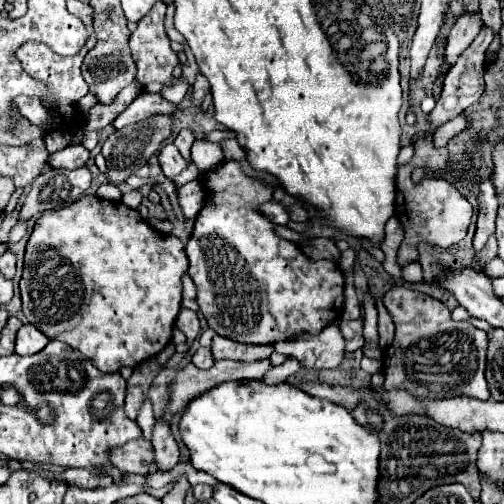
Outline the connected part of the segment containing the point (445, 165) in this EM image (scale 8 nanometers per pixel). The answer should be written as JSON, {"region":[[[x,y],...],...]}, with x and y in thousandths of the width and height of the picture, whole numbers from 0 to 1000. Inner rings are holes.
{"region":[[[857,272],[837,276],[837,284],[821,284],[821,296],[825,296],[825,304],[821,304],[817,319],[813,319],[817,335],[825,335],[825,331],[845,331],[845,335],[861,335],[861,339],[893,335],[889,296],[885,292],[865,296],[857,288]]]}

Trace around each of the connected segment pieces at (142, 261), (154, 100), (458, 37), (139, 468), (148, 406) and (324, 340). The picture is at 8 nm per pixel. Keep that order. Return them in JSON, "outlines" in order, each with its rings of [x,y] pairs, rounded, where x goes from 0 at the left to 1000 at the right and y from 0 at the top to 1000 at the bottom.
{"outlines":[[[[163,391],[135,411],[87,423],[71,438],[52,486],[48,546],[40,558],[44,613],[56,637],[95,673],[127,677],[143,692],[155,692],[171,712],[183,712],[198,736],[230,740],[238,728],[274,728],[337,681],[345,633],[361,601],[361,546],[369,538],[373,510],[353,470],[325,470],[302,454],[270,415],[238,399]]],[[[278,185],[262,204],[258,204],[258,212],[242,224],[242,228],[234,228],[230,236],[226,236],[226,244],[222,244],[222,252],[230,256],[230,260],[238,260],[242,252],[250,252],[250,248],[258,248],[258,244],[278,244],[278,240],[286,240],[286,236],[294,236],[294,232],[302,232],[302,228],[313,228],[313,224],[325,224],[325,228],[333,228],[333,224],[349,224],[349,216],[353,216],[353,208],[345,208],[345,204],[333,204],[329,196],[321,196],[313,185]]],[[[913,30],[893,62],[889,85],[885,85],[885,101],[881,101],[881,121],[889,125],[889,137],[905,125],[905,117],[917,109],[917,101],[940,81],[940,73],[948,69],[956,46],[944,30]]],[[[286,867],[254,875],[250,883],[226,887],[218,895],[218,919],[230,931],[238,931],[238,938],[250,942],[290,942],[302,911],[306,911],[302,883]]],[[[286,792],[286,800],[282,800],[282,808],[278,808],[278,819],[274,819],[270,839],[274,839],[274,843],[278,843],[278,851],[282,851],[282,863],[286,863],[290,871],[298,871],[298,867],[302,867],[306,839],[310,839],[306,819],[302,819],[302,800],[298,800],[298,792]]],[[[655,641],[631,665],[591,665],[583,677],[548,681],[548,700],[587,708],[607,732],[667,732],[683,712],[683,669],[671,641]]]]}

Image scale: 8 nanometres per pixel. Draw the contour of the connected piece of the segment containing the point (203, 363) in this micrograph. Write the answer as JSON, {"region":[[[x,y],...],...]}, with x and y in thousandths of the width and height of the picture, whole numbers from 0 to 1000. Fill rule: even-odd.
{"region":[[[397,688],[385,704],[381,704],[381,720],[389,724],[389,728],[397,728],[397,732],[413,732],[413,728],[421,728],[421,720],[425,720],[425,712],[421,712],[421,700],[417,700],[417,692],[405,692],[405,688]]]}

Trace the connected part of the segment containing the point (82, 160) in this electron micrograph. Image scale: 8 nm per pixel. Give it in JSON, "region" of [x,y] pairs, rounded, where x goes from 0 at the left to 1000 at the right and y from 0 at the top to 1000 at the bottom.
{"region":[[[139,288],[139,292],[127,292],[123,300],[111,300],[111,304],[99,304],[95,308],[95,327],[103,335],[155,335],[155,331],[167,331],[175,319],[175,296],[167,296],[163,288]]]}

